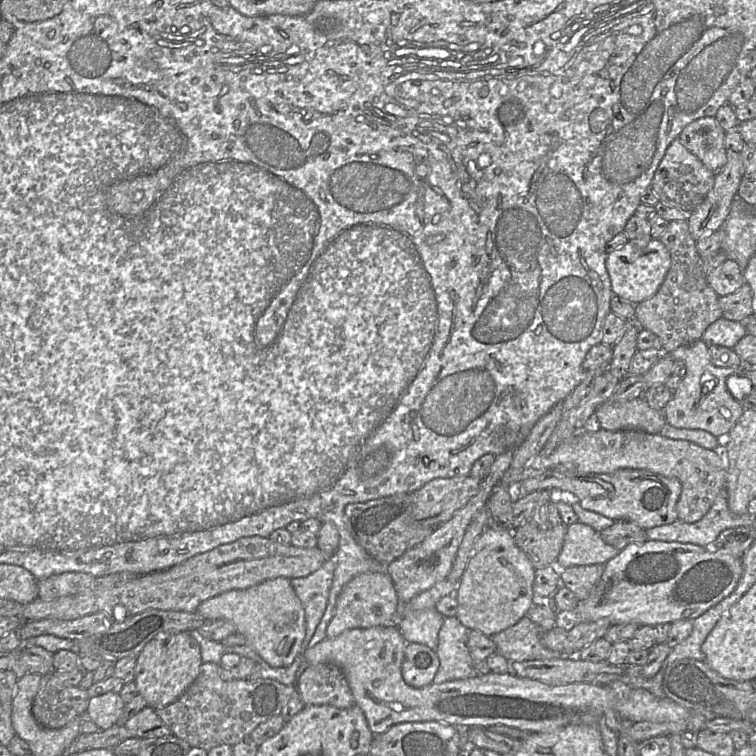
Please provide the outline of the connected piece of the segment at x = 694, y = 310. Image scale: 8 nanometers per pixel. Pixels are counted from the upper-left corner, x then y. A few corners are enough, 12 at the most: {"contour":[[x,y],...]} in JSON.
{"contour":[[687,221],[659,240],[671,266],[634,319],[662,352],[722,317]]}

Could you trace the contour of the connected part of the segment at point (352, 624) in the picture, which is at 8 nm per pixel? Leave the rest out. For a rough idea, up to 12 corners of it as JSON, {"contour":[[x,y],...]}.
{"contour":[[387,572],[354,577],[326,628],[396,626],[399,598]]}

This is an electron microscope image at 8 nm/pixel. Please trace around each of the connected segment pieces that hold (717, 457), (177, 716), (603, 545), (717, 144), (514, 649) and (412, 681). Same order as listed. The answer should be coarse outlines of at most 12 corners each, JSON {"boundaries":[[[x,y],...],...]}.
{"boundaries":[[[638,430],[584,431],[527,461],[548,471],[648,470],[682,486],[678,520],[726,488],[721,451]],[[202,663],[177,700],[155,709],[207,752],[281,715],[295,685],[225,681]],[[567,526],[558,568],[604,564],[619,550],[591,526]],[[715,117],[688,124],[678,139],[709,170],[728,160]],[[526,615],[490,638],[509,662],[563,658]],[[407,643],[402,677],[414,688],[431,683],[440,661],[435,651]]]}

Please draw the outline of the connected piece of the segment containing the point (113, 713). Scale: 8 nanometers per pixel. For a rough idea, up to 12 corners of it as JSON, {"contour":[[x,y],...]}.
{"contour":[[119,693],[89,699],[86,716],[100,730],[118,723]]}

